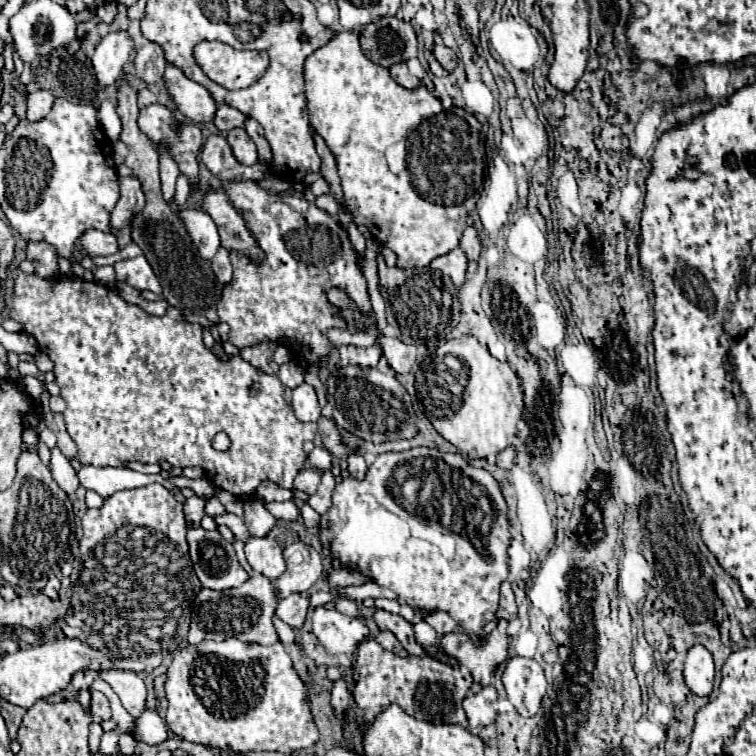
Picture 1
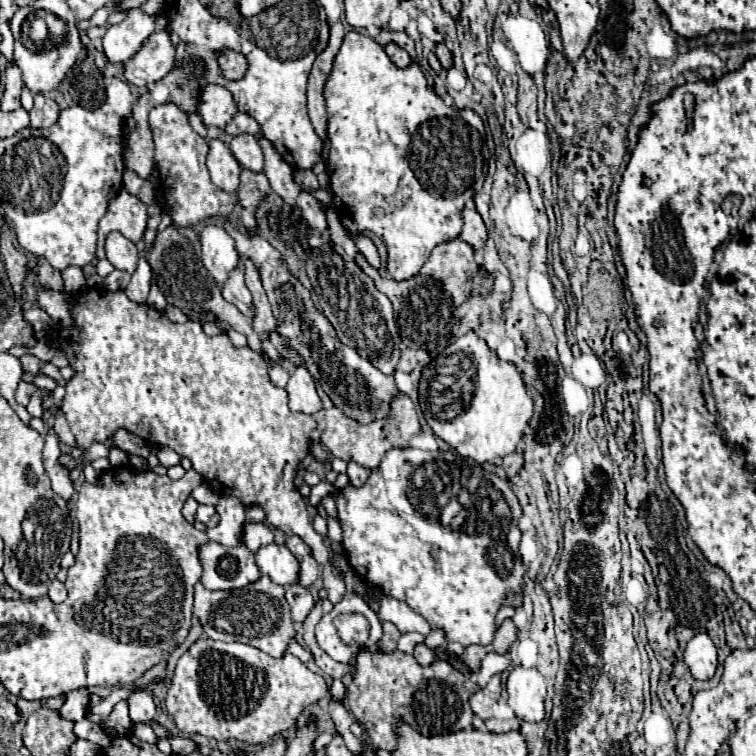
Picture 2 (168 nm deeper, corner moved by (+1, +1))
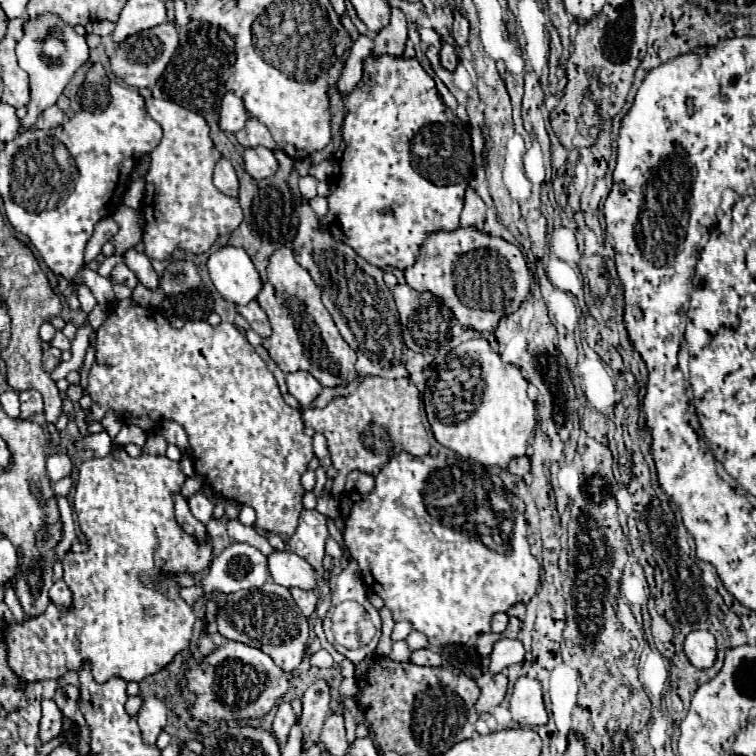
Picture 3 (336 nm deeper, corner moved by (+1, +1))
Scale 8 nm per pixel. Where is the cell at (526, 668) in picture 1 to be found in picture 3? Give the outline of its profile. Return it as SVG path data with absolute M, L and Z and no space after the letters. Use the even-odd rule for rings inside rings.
M521 677L515 683L513 695L511 695L511 715L513 721L519 725L547 725L549 717L543 703L541 685L537 679Z

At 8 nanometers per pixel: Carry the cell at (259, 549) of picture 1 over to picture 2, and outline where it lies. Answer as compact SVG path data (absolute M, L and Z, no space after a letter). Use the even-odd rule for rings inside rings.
M271 543L261 547L255 553L255 563L259 571L271 577L271 581L275 581L277 585L291 585L297 581L299 563L285 545Z

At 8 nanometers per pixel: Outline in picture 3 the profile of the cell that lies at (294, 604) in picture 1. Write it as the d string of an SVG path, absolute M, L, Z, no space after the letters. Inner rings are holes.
M291 587L291 595L305 617L311 617L315 613L315 605L317 605L317 593L315 591L303 591L297 587Z

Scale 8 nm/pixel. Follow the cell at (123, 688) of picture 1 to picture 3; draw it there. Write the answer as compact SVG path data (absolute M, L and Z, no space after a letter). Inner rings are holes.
M147 697L137 715L137 721L139 721L143 743L155 745L159 733L165 729L165 723L167 723L167 709L159 699Z

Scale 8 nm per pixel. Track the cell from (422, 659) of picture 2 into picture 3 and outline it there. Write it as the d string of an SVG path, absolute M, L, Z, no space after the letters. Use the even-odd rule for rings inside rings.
M417 649L411 653L411 661L415 665L425 665L425 667L439 667L441 665L441 655L431 651L431 649Z

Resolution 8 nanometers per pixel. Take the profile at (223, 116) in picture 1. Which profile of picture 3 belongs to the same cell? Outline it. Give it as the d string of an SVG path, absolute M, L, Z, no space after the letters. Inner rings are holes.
M251 117L247 121L245 129L241 129L239 133L235 133L235 137L237 137L237 141L243 147L259 147L259 145L263 145L267 149L277 149L275 141L273 141L273 137L269 133L269 129L261 121L257 121L255 117Z

